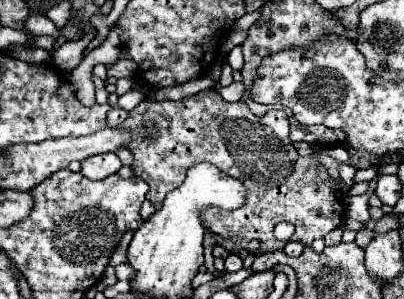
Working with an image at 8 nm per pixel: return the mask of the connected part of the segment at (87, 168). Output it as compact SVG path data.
M96 154L82 162L82 174L86 178L102 180L110 174L116 174L120 170L120 158L116 154Z

